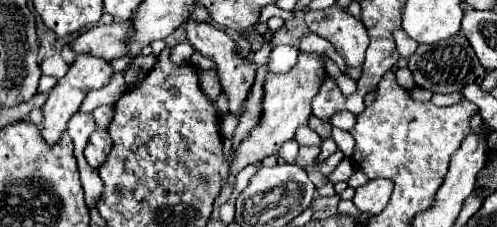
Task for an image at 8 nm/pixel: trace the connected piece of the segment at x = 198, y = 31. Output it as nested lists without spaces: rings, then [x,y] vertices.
[[[188,20],[188,22],[186,22],[186,32],[188,32],[188,40],[192,42],[192,46],[194,46],[198,52],[202,52],[204,56],[212,58],[212,60],[218,64],[218,78],[220,78],[220,82],[222,82],[224,92],[228,94],[230,110],[232,110],[232,112],[238,112],[238,110],[242,108],[242,104],[244,104],[244,100],[246,100],[246,96],[248,96],[248,92],[250,92],[252,82],[254,82],[256,66],[254,66],[252,62],[248,62],[248,60],[238,58],[238,54],[236,54],[236,44],[232,42],[232,38],[230,38],[224,30],[216,28],[216,26],[210,24],[210,22]]]

